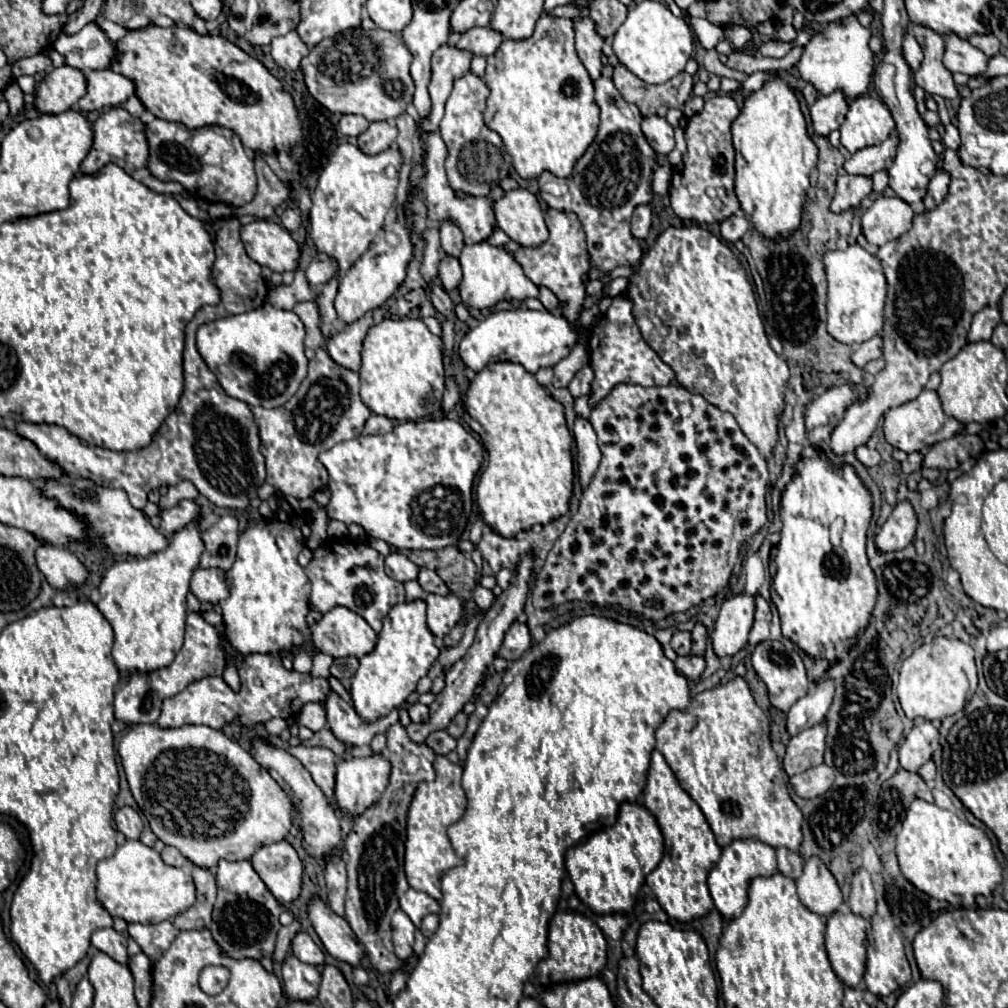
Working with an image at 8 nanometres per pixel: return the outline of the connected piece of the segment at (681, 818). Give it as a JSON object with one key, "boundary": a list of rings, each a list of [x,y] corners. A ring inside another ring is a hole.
{"boundary":[[[653,751],[651,767],[647,775],[647,787],[643,793],[643,805],[657,819],[659,829],[665,837],[665,853],[661,863],[649,873],[647,885],[655,893],[663,911],[679,921],[687,923],[693,919],[705,917],[713,909],[713,899],[707,887],[709,871],[717,865],[721,857],[721,847],[715,841],[715,835],[705,821],[699,805],[679,787],[673,771],[669,769],[665,757],[659,751]]]}

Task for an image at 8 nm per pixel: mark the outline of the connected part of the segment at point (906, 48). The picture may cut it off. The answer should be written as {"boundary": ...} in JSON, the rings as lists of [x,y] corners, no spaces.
{"boundary":[[[909,33],[905,35],[905,41],[903,41],[903,55],[905,55],[907,63],[911,65],[911,71],[917,71],[921,61],[923,61],[923,53],[919,51],[919,45],[917,45],[915,37],[909,35]]]}

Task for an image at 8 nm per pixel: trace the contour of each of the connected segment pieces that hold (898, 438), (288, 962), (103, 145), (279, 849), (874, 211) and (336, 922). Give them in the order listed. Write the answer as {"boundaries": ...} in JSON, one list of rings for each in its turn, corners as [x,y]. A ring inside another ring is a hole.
{"boundaries":[[[[923,389],[921,395],[913,401],[907,401],[899,407],[893,407],[889,409],[885,415],[883,415],[883,433],[885,433],[885,439],[905,451],[905,453],[913,453],[913,451],[921,451],[923,447],[919,447],[919,441],[923,445],[933,445],[933,443],[939,443],[939,441],[945,441],[945,439],[951,439],[957,431],[961,431],[963,425],[945,415],[943,409],[941,409],[941,401],[939,401],[939,395],[935,391],[929,391],[929,389]]],[[[289,955],[283,961],[283,991],[289,1001],[315,1001],[321,975],[313,965],[305,965],[297,961],[297,957]]],[[[113,107],[109,111],[101,113],[93,121],[93,147],[81,163],[81,173],[93,175],[107,163],[117,163],[123,169],[127,169],[127,167],[141,169],[141,167],[145,167],[147,157],[149,157],[149,147],[145,141],[145,125],[139,119],[135,119],[131,113],[127,113],[123,107]]],[[[287,841],[263,845],[251,857],[251,865],[279,903],[291,903],[299,897],[303,865]]],[[[877,197],[873,205],[863,213],[861,225],[863,235],[871,245],[885,245],[907,233],[911,229],[915,211],[909,203],[901,201],[899,197]]],[[[313,899],[309,903],[309,919],[321,937],[325,949],[339,961],[345,961],[353,967],[365,957],[363,945],[357,941],[353,929],[345,921],[345,917],[335,915],[323,901]]]]}

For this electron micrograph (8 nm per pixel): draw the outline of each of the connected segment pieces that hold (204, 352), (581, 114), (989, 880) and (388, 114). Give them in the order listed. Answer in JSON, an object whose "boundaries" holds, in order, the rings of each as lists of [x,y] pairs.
{"boundaries":[[[[265,303],[259,309],[201,325],[197,331],[197,349],[231,397],[251,407],[281,407],[297,393],[307,375],[303,339],[303,323],[293,311],[281,311]]],[[[543,13],[535,25],[535,33],[523,41],[505,39],[499,49],[487,57],[485,83],[491,89],[485,109],[485,125],[497,131],[513,157],[513,167],[523,179],[539,177],[545,169],[557,177],[569,177],[575,163],[593,143],[599,127],[599,109],[589,73],[575,53],[575,33],[571,19],[559,19]]],[[[917,799],[911,803],[907,817],[903,821],[903,829],[897,835],[897,859],[901,873],[909,883],[913,883],[919,891],[927,893],[933,899],[949,901],[953,907],[973,907],[977,895],[991,895],[993,889],[1001,883],[1001,865],[995,857],[993,845],[983,829],[973,827],[969,821],[959,819],[955,813],[937,807],[935,803],[927,803]]],[[[361,27],[343,31],[331,39],[315,45],[309,55],[301,61],[301,71],[305,75],[305,85],[309,93],[331,113],[359,113],[367,121],[387,121],[395,119],[413,101],[413,79],[409,75],[409,65],[413,55],[403,43],[397,43],[397,35],[383,29],[365,31]]]]}

